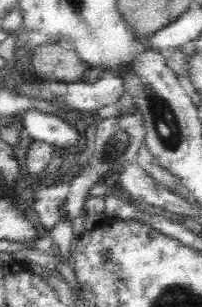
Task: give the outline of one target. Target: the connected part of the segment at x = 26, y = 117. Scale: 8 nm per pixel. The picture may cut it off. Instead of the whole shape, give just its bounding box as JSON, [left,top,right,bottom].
[19,109,85,150]

